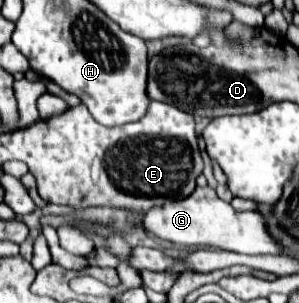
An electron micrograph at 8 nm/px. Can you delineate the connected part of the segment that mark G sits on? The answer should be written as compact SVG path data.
M195 188L195 192L183 200L169 200L159 208L151 208L141 218L141 228L161 240L177 246L219 248L241 254L277 254L281 248L267 234L265 220L257 212L235 212L229 202L223 202L213 188Z

